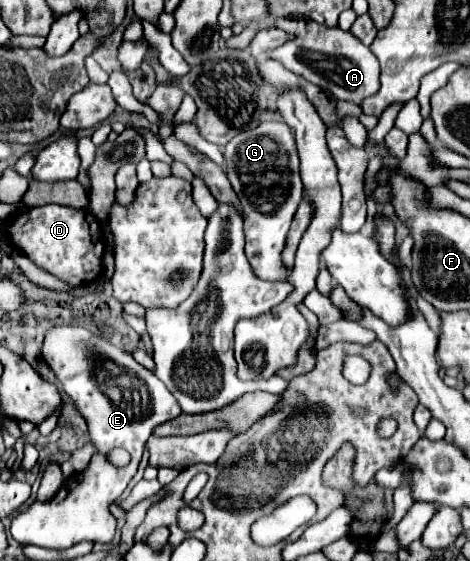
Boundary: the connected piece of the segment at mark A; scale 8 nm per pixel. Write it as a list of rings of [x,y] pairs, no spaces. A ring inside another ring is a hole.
[[[303,17],[291,19],[291,29],[287,27],[287,31],[295,33],[297,39],[293,39],[293,43],[285,43],[273,51],[267,51],[265,53],[267,59],[281,61],[281,65],[287,67],[291,73],[321,87],[339,101],[353,101],[359,105],[363,103],[363,99],[377,93],[379,81],[377,57],[371,55],[369,47],[365,47],[355,35],[339,27],[327,27],[323,23],[315,23]]]

